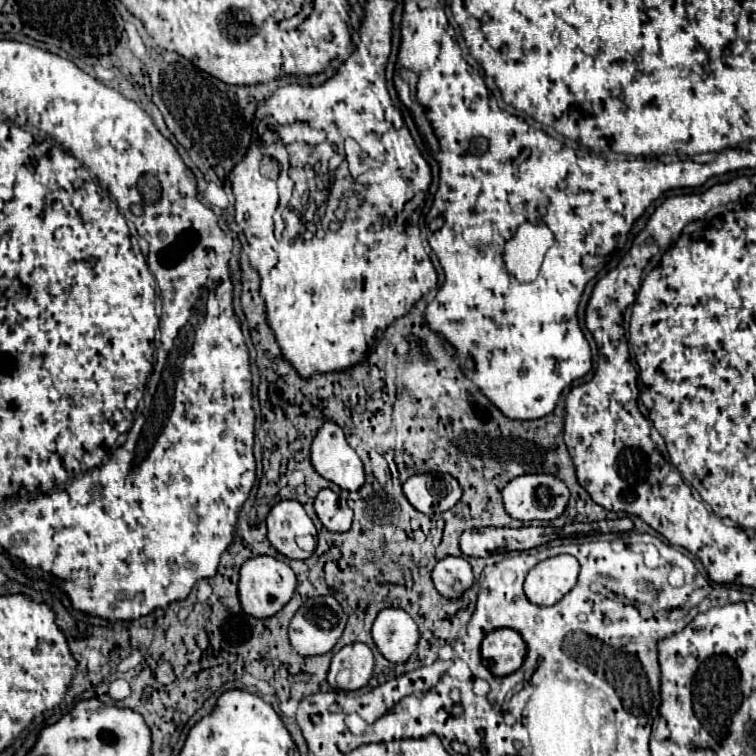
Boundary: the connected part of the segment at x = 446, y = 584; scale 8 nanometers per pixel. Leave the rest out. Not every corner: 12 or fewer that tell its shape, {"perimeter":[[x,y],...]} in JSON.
{"perimeter":[[447,556],[433,568],[445,598],[459,598],[473,582],[465,558]]}

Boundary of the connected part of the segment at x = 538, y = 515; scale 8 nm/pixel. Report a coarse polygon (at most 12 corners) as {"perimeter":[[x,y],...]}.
{"perimeter":[[525,474],[503,488],[515,520],[559,518],[567,486]]}

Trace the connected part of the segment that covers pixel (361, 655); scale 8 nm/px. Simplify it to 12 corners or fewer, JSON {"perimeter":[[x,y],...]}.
{"perimeter":[[363,642],[333,654],[331,688],[345,668],[351,670],[347,690],[363,688],[373,674],[373,652]]}

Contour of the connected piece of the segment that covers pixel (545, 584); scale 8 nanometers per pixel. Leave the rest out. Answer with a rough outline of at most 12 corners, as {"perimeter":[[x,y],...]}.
{"perimeter":[[539,562],[525,578],[533,604],[553,606],[575,584],[579,562]]}

